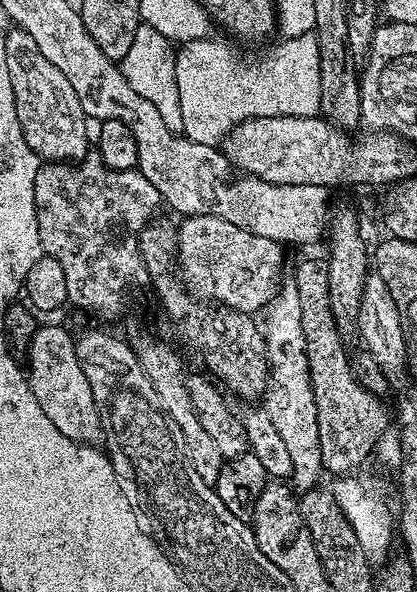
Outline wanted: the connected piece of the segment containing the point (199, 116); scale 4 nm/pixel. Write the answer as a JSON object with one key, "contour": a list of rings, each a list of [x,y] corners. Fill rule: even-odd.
{"contour":[[[311,32],[278,40],[278,43],[263,58],[242,62],[242,58],[226,42],[217,42],[214,36],[183,41],[177,47],[176,92],[180,92],[180,117],[184,120],[181,133],[196,140],[196,144],[218,146],[226,135],[249,118],[271,118],[272,116],[300,116],[317,118],[320,108],[320,48],[316,36]]]}

